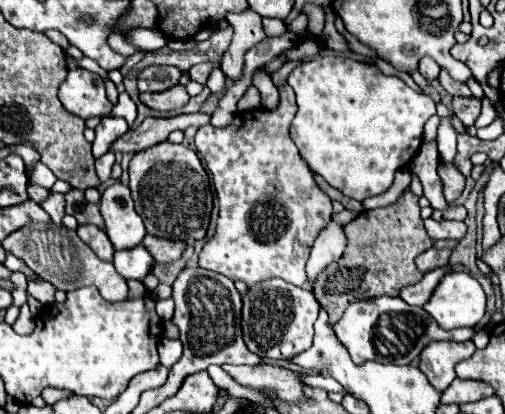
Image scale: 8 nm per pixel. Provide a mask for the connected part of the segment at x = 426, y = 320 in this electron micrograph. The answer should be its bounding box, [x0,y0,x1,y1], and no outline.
[334,296,478,364]

